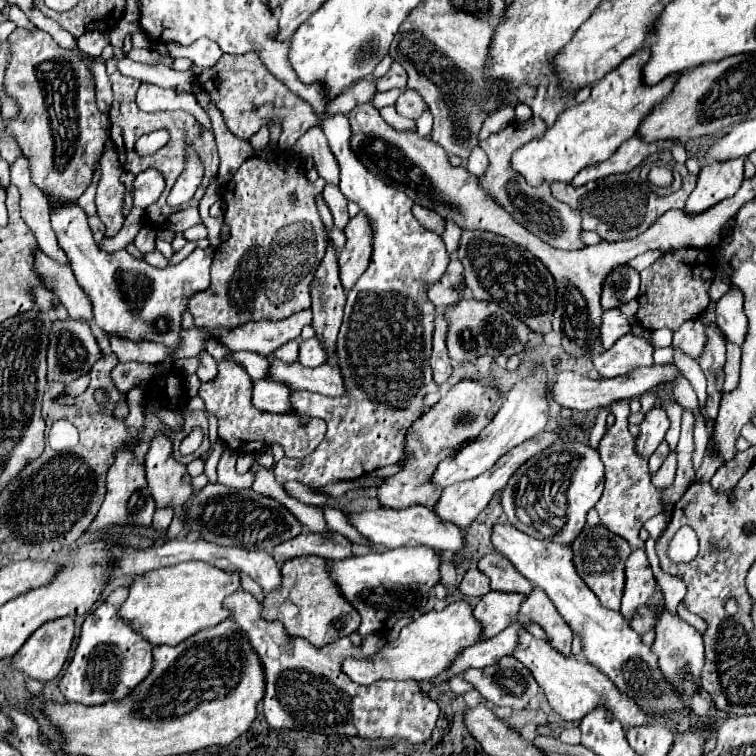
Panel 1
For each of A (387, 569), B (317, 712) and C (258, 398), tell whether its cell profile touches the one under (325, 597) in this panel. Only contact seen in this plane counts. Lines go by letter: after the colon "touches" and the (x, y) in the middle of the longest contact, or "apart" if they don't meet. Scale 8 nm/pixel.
A: touches (343, 595)
B: touches (296, 636)
C: apart

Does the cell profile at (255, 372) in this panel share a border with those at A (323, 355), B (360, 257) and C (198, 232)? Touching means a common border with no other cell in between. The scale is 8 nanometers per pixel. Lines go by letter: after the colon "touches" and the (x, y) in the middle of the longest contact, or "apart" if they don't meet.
A: apart
B: apart
C: apart

